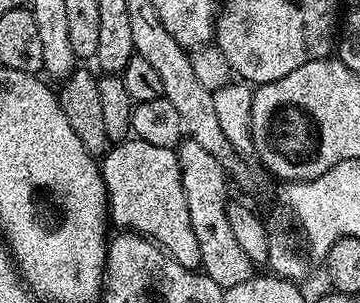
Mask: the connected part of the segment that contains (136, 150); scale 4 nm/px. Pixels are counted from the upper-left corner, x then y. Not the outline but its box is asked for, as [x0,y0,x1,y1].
[101,136,201,271]

